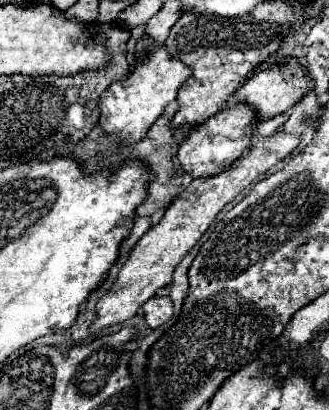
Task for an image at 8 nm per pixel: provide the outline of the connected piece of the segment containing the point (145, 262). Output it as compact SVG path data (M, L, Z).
M275 132L271 136L259 136L253 144L253 148L243 154L239 160L233 160L223 172L209 178L195 178L167 208L159 224L151 226L147 234L137 242L137 246L131 250L129 260L125 262L123 270L119 272L117 282L113 288L99 298L97 302L97 318L91 326L91 332L97 332L101 328L119 324L129 320L139 312L139 308L153 298L161 288L169 286L173 280L173 272L177 264L183 260L183 256L199 242L199 238L205 234L209 224L215 220L215 216L221 212L225 204L229 204L243 188L251 186L253 180L261 178L267 170L271 170L277 162L285 160L299 144L299 136L293 134L281 134Z

